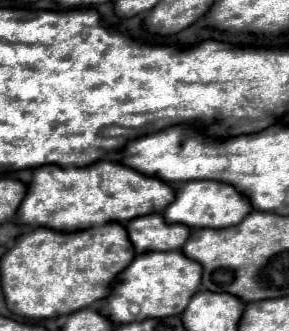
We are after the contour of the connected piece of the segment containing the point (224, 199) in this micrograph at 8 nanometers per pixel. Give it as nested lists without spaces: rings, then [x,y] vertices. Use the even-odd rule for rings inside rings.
[[[191,180],[177,188],[175,200],[165,208],[163,216],[167,222],[185,224],[189,228],[229,228],[231,224],[239,224],[239,220],[251,210],[251,200],[231,184],[217,180]]]

